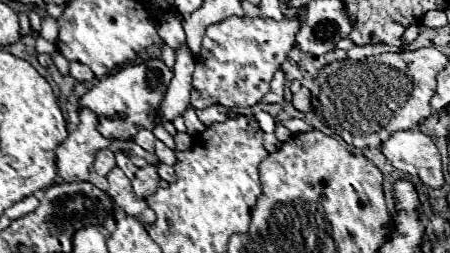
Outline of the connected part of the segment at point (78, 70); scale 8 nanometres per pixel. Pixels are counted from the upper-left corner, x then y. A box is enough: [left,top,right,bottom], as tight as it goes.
[71,62,95,82]

